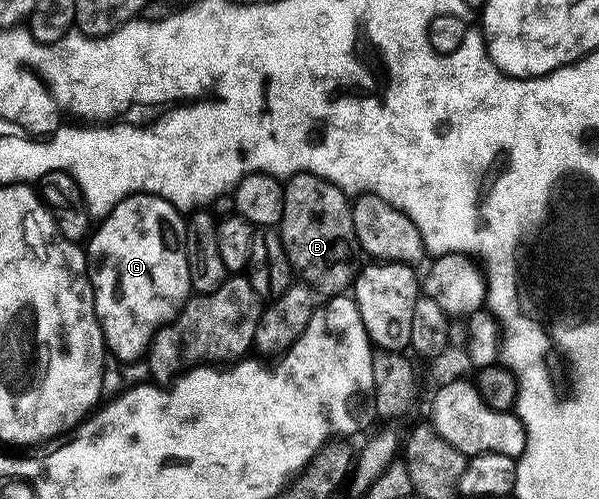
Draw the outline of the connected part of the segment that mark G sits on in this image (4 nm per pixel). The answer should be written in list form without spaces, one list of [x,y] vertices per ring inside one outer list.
[[[135,192],[133,196],[127,196],[122,202],[118,202],[118,206],[114,206],[114,210],[110,210],[110,214],[99,221],[100,229],[98,229],[98,224],[98,227],[91,233],[90,239],[87,241],[86,259],[90,265],[90,279],[92,281],[92,293],[96,299],[98,322],[102,326],[102,334],[104,335],[107,351],[121,362],[136,360],[139,356],[141,359],[147,353],[149,346],[151,346],[158,329],[163,328],[165,324],[169,324],[184,309],[184,304],[190,298],[192,283],[190,282],[190,270],[188,269],[188,259],[186,258],[186,246],[184,245],[185,223],[185,217],[180,209],[175,208],[170,202],[166,202],[166,198],[151,196],[145,192]]]

